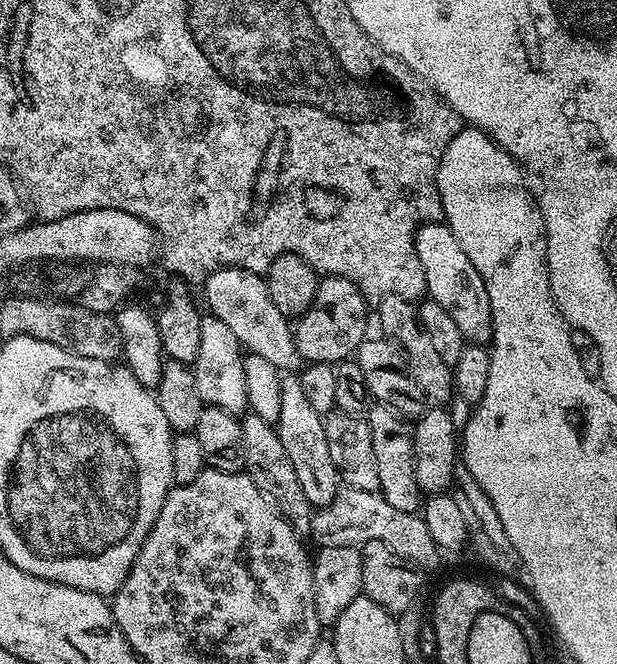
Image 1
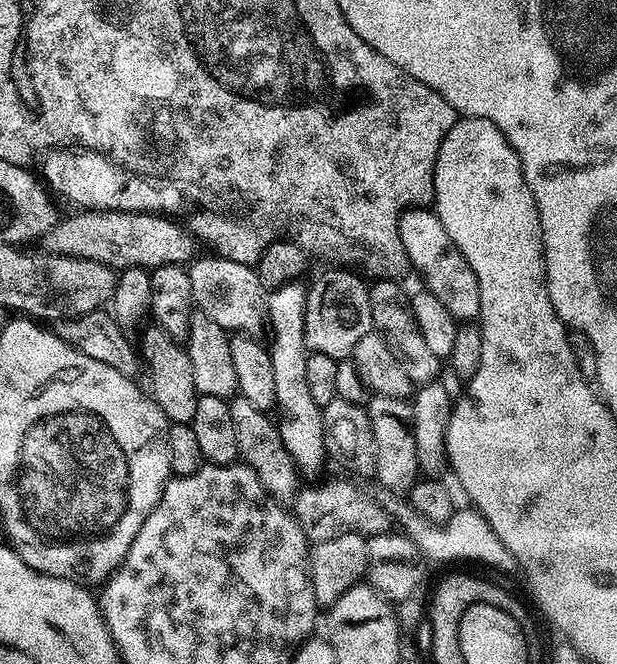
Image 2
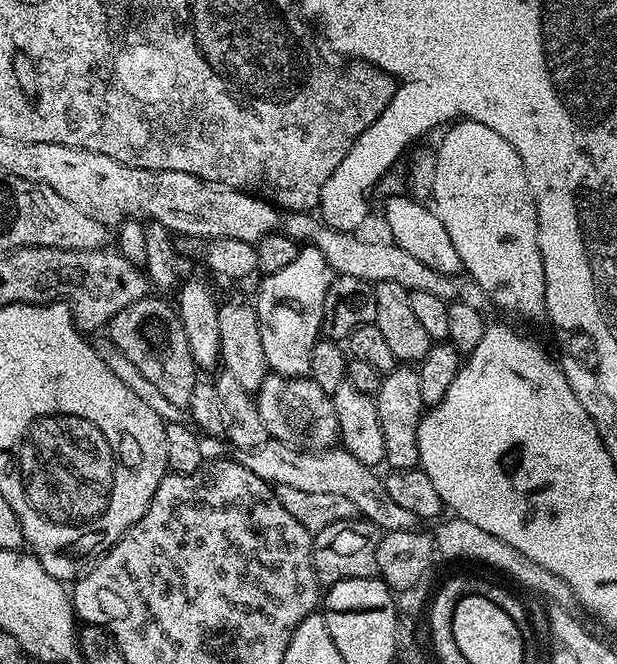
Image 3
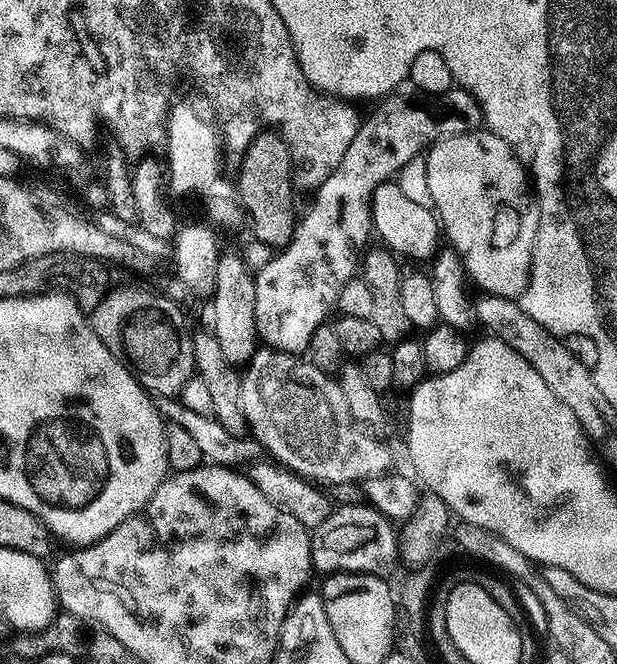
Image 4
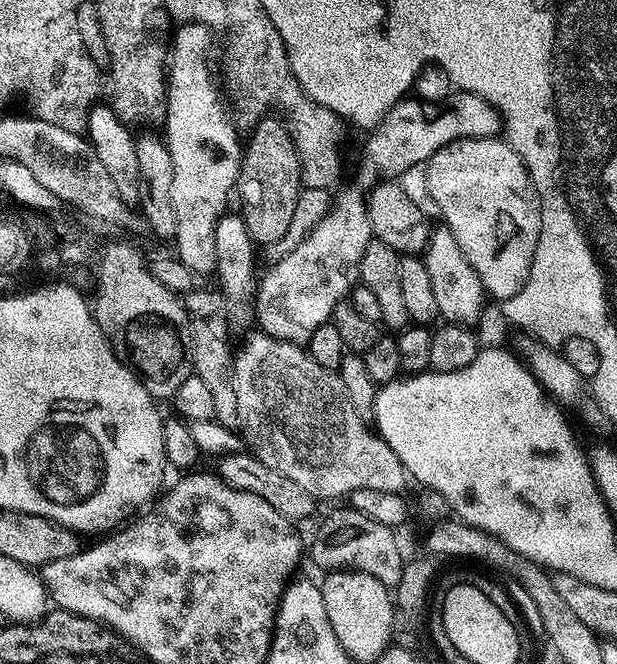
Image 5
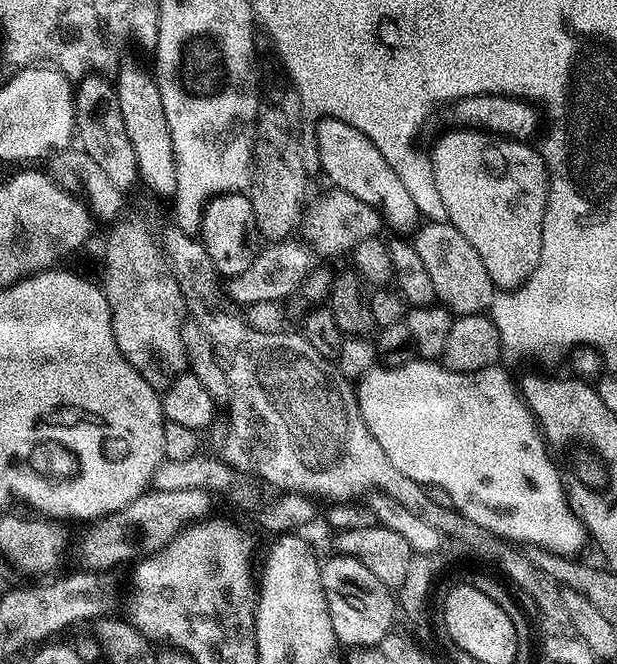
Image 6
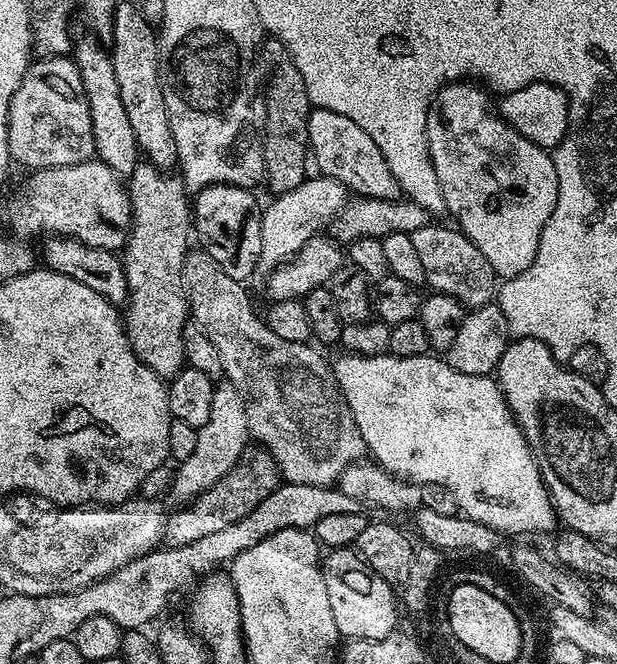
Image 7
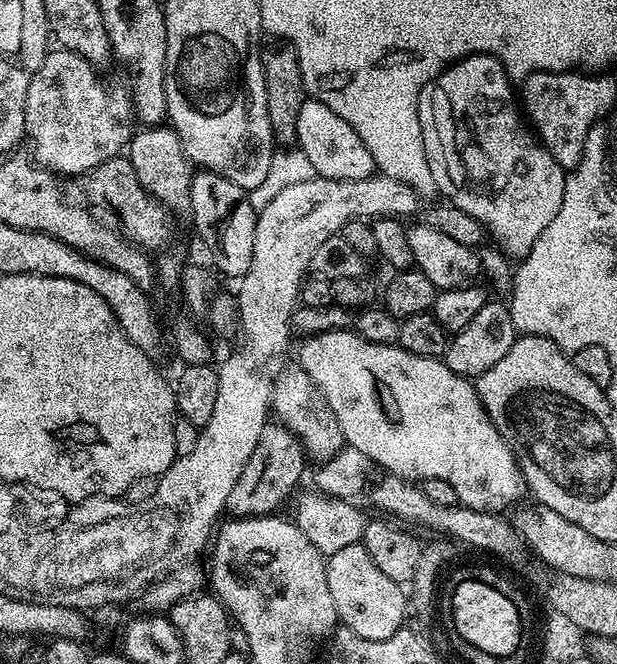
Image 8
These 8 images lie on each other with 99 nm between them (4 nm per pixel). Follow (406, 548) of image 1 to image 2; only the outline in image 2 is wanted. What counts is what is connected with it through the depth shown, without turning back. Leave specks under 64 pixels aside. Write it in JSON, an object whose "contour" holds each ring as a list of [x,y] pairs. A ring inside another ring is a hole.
{"contour":[[[344,482],[316,484],[313,488],[301,487],[290,505],[290,511],[312,544],[326,542],[347,532],[356,532],[365,538],[377,536],[390,528],[390,517],[383,507],[377,501],[375,504],[362,489]]]}

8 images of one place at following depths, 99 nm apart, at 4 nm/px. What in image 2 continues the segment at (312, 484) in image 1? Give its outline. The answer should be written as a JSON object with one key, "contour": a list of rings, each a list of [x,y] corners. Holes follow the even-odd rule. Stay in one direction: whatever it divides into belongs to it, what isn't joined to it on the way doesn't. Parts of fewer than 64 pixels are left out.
{"contour":[[[300,282],[283,284],[267,293],[267,327],[272,327],[270,351],[274,362],[274,394],[282,442],[297,467],[312,472],[326,462],[324,414],[306,383],[306,308],[308,288]]]}

